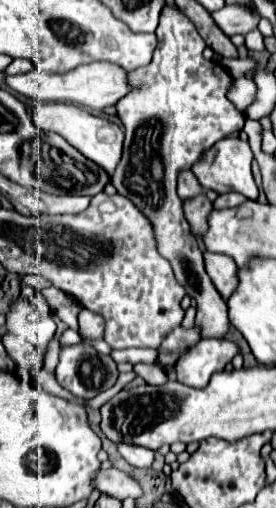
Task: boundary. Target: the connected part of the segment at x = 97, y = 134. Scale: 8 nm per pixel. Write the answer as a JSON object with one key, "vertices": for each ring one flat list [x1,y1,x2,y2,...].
{"vertices":[[49,102,49,104,33,104,31,108,33,112,33,122,41,132,57,132,61,134,71,146,75,146,85,158,93,160,95,164,99,164,109,176,115,172,119,160,121,160,121,152,123,152,123,140,125,134,123,130,99,116,89,114,87,110,83,110,81,106,75,104,65,104,65,102]]}

